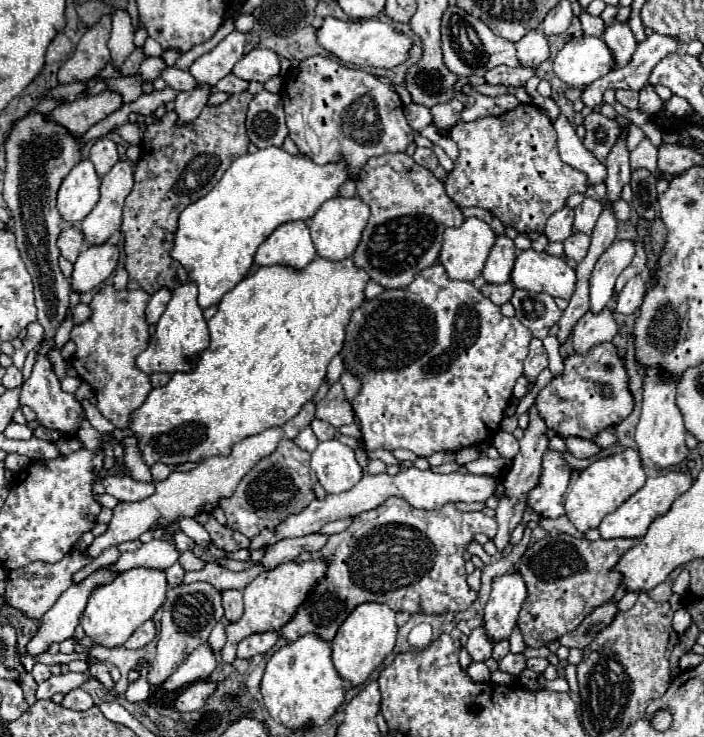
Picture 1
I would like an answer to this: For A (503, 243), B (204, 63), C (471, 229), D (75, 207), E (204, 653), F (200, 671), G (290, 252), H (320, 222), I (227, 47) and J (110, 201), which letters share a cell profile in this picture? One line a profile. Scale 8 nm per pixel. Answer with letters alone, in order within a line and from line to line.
A
B I
C
D
E F
G
H
J

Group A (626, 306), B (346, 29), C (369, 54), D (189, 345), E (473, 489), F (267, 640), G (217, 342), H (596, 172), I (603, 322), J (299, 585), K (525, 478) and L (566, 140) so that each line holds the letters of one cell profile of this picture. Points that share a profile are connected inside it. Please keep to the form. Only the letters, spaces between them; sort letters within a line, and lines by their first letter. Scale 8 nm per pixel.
A
B C
D
E
F
G
H L
I
J
K

